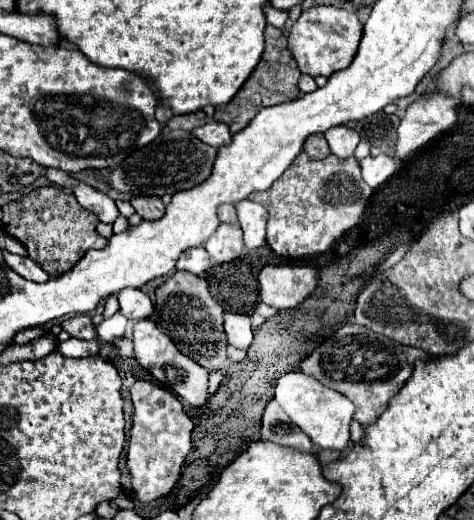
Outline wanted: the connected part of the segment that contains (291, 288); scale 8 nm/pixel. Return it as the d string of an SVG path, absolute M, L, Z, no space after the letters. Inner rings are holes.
M284 264L267 265L259 274L259 298L277 310L295 308L317 286L317 270L311 266Z

